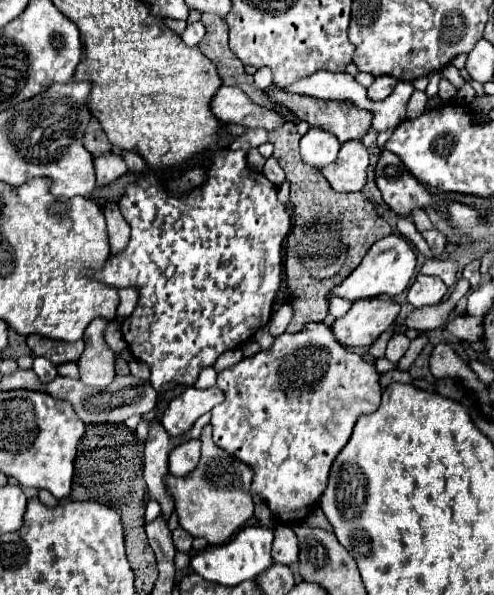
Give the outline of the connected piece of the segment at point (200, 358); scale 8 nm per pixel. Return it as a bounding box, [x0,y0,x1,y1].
[88,149,292,393]

